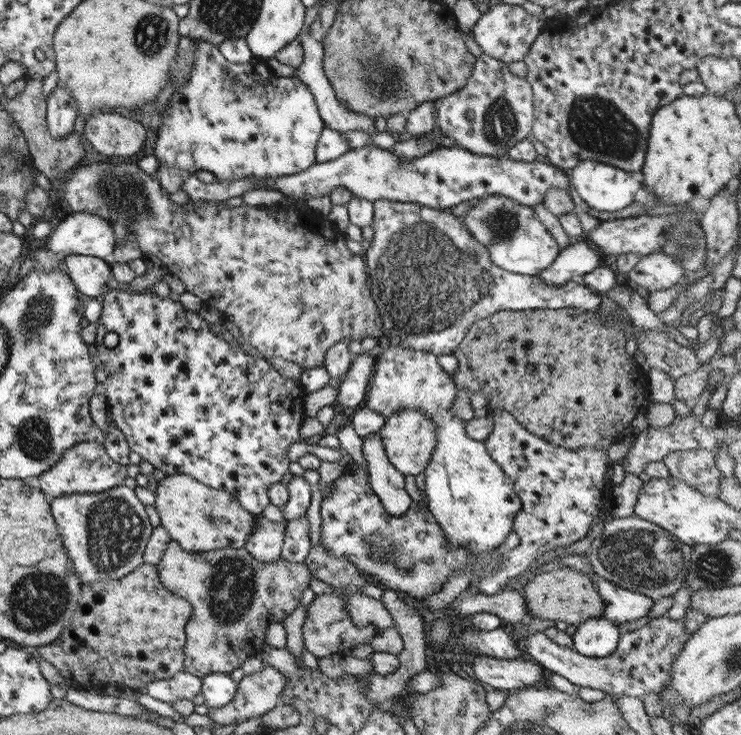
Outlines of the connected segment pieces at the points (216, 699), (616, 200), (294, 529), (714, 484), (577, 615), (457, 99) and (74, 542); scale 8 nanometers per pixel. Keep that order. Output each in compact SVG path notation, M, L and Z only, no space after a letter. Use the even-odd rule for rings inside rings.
M210 673L200 679L200 693L205 707L221 708L231 702L236 692L236 683L225 674Z
M581 160L567 172L579 198L596 211L615 212L625 208L635 200L642 184L637 175L594 160Z
M303 514L297 520L286 521L280 558L289 562L303 563L311 548L309 523Z
M709 450L673 451L664 456L662 462L671 476L682 478L701 494L719 496L719 479L722 475L715 468L713 453Z
M561 566L559 569L537 572L519 591L522 593L526 610L533 618L561 620L567 625L578 625L587 617L601 617L603 608L605 608L605 603L599 597L591 579L585 573L571 569L571 567Z
M482 53L476 57L465 85L438 100L434 125L439 136L451 140L453 147L501 158L515 142L531 133L533 121L532 90L526 78L513 76L507 63Z
M121 484L103 492L57 496L51 500L49 510L57 532L61 536L65 554L71 560L81 584L91 584L99 582L99 580L117 580L143 563L142 556L146 541L153 527L151 527L143 505L135 496L133 489Z

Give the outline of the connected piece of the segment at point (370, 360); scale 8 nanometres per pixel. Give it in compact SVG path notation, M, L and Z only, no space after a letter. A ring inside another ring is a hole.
M362 354L353 358L347 372L341 379L335 382L337 398L335 403L343 407L355 407L366 400L367 384L375 365L374 354L367 356Z

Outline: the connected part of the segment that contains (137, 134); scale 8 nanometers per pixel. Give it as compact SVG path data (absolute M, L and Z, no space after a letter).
M98 112L86 117L82 134L99 154L131 156L141 148L145 132L147 129L131 117Z

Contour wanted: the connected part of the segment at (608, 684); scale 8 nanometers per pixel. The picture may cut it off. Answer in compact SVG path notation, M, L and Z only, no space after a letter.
M653 614L640 628L621 633L615 650L609 656L588 658L574 649L563 648L549 640L542 632L533 632L525 637L525 652L547 673L555 673L576 686L601 690L614 696L633 696L643 699L666 688L670 665L689 638L681 620Z

